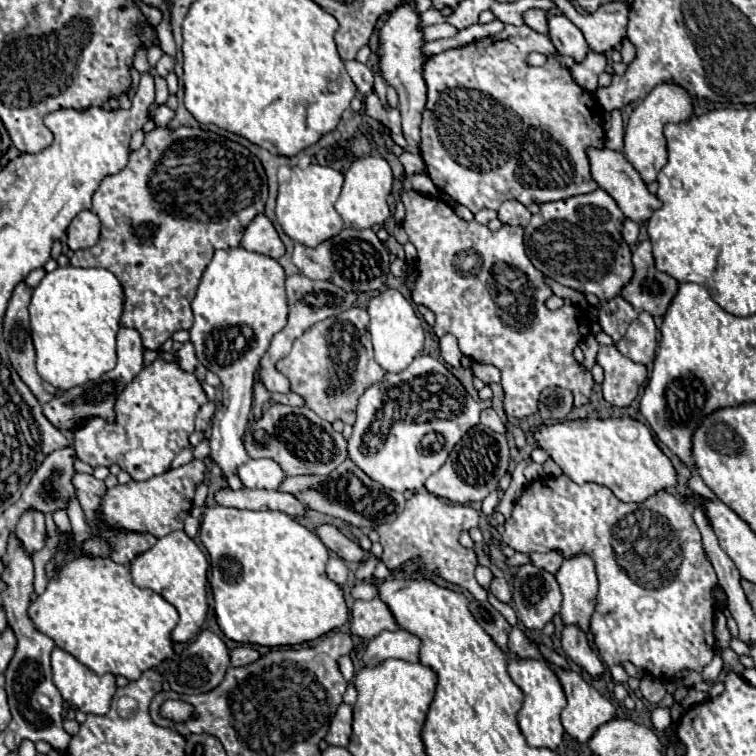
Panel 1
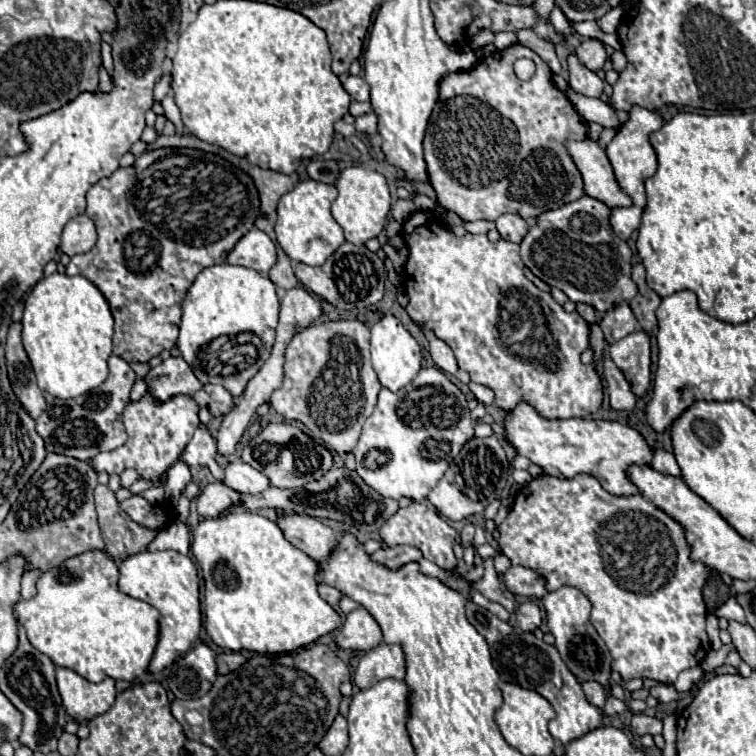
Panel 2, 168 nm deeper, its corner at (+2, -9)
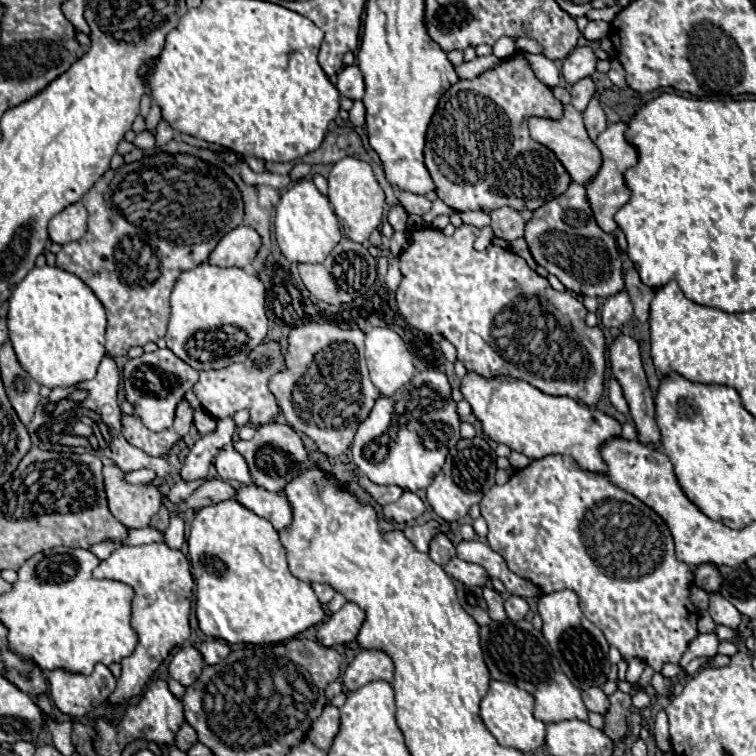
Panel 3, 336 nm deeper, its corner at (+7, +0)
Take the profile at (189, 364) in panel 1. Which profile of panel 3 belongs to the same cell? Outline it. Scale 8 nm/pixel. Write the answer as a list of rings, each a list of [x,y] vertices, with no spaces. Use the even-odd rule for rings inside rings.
[[[164,348],[128,360],[122,370],[122,380],[124,380],[126,400],[132,404],[134,414],[140,416],[140,420],[148,430],[162,432],[172,426],[176,416],[176,406],[184,398],[186,390],[190,390],[196,384],[198,372],[186,362],[182,362],[178,356],[174,356],[168,348]]]

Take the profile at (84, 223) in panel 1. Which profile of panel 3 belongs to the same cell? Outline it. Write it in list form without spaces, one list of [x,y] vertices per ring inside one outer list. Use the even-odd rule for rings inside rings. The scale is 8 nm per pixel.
[[[82,202],[70,204],[62,212],[58,212],[48,224],[48,236],[56,244],[68,244],[80,240],[86,234],[88,212]]]

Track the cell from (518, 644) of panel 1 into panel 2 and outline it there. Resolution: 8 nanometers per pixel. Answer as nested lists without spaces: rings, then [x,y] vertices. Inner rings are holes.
[[[513,633],[505,637],[505,641],[491,647],[491,657],[501,681],[519,683],[521,687],[535,689],[555,707],[557,717],[549,723],[549,733],[555,739],[559,739],[563,745],[569,745],[571,741],[603,725],[601,711],[587,701],[579,681],[561,661],[561,655],[553,645],[547,645],[543,639],[537,639],[533,633]]]

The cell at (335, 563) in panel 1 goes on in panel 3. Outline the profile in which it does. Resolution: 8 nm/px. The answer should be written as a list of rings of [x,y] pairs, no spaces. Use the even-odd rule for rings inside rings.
[[[312,584],[312,588],[314,588],[314,592],[322,604],[328,604],[332,600],[332,596],[336,594],[334,588],[330,588],[328,584]]]

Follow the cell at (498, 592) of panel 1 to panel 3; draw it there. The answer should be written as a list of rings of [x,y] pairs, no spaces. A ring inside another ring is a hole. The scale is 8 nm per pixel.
[[[452,558],[444,566],[444,570],[448,576],[452,576],[454,580],[458,580],[466,586],[484,586],[488,582],[488,574],[484,572],[484,568],[480,568],[478,564],[468,564],[460,558]]]

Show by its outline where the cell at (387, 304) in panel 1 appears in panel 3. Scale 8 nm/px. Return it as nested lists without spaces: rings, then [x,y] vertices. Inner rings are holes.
[[[372,328],[366,334],[366,364],[370,380],[382,396],[392,396],[416,374],[412,354],[390,328]]]

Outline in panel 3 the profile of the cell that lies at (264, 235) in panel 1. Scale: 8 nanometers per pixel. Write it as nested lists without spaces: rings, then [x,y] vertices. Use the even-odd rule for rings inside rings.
[[[240,224],[216,244],[216,248],[208,258],[208,264],[220,268],[230,268],[230,266],[246,268],[256,258],[258,248],[260,248],[258,232],[252,232],[252,228]]]

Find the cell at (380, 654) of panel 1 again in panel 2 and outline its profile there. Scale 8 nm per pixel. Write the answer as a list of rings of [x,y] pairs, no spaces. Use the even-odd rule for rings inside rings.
[[[383,643],[367,651],[355,669],[355,685],[361,689],[367,689],[387,677],[399,681],[405,679],[405,653],[401,645]]]

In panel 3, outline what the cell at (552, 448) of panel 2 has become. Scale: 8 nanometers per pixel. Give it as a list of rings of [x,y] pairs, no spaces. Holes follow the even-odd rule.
[[[466,372],[460,382],[464,400],[472,406],[474,416],[482,424],[482,432],[494,442],[506,444],[510,450],[522,452],[528,458],[548,454],[568,454],[584,470],[606,474],[606,464],[600,456],[600,444],[610,436],[620,436],[620,424],[600,410],[590,410],[566,396],[548,396],[532,388],[524,380],[512,376],[480,376]]]

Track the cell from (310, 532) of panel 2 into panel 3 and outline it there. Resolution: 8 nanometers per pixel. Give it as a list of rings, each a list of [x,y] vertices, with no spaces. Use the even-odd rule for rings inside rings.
[[[256,484],[240,486],[236,490],[234,500],[246,506],[248,510],[252,510],[254,514],[272,522],[276,530],[284,530],[292,522],[292,508],[288,508],[288,502],[284,500],[284,496],[262,490]]]

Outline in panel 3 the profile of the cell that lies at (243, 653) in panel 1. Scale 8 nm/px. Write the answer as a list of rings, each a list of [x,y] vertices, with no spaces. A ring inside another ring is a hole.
[[[208,640],[200,644],[200,654],[204,658],[204,664],[218,664],[224,660],[224,656],[230,654],[230,646],[224,640]]]

